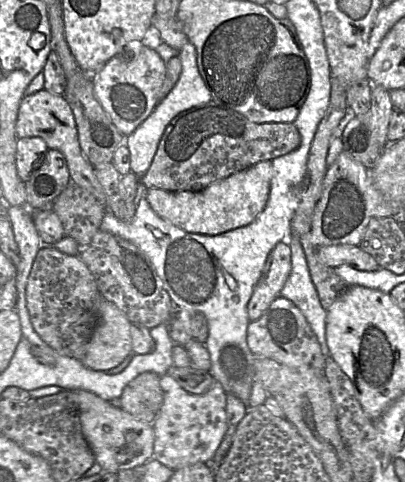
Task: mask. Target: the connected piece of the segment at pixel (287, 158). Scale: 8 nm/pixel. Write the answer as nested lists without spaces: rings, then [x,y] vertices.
[[[305,140],[301,150],[294,150],[283,156],[274,158],[272,163],[272,179],[267,204],[259,216],[250,224],[219,235],[203,235],[186,232],[169,221],[158,216],[151,208],[147,197],[140,198],[135,215],[131,222],[117,219],[112,212],[107,212],[101,223],[101,230],[120,236],[137,245],[151,260],[159,277],[162,279],[173,304],[190,314],[199,312],[205,315],[208,322],[208,338],[204,343],[209,352],[213,378],[219,382],[227,394],[233,394],[246,405],[250,399],[254,382],[256,356],[247,344],[247,327],[250,323],[247,311],[248,302],[255,285],[261,277],[266,259],[274,247],[284,241],[291,248],[291,273],[280,292],[280,297],[292,301],[303,313],[311,329],[317,336],[324,356],[330,356],[326,341],[327,311],[322,307],[315,286],[311,280],[305,254],[298,237],[291,234],[291,220],[301,202],[296,196],[296,188],[306,171],[310,149],[305,148]]]

